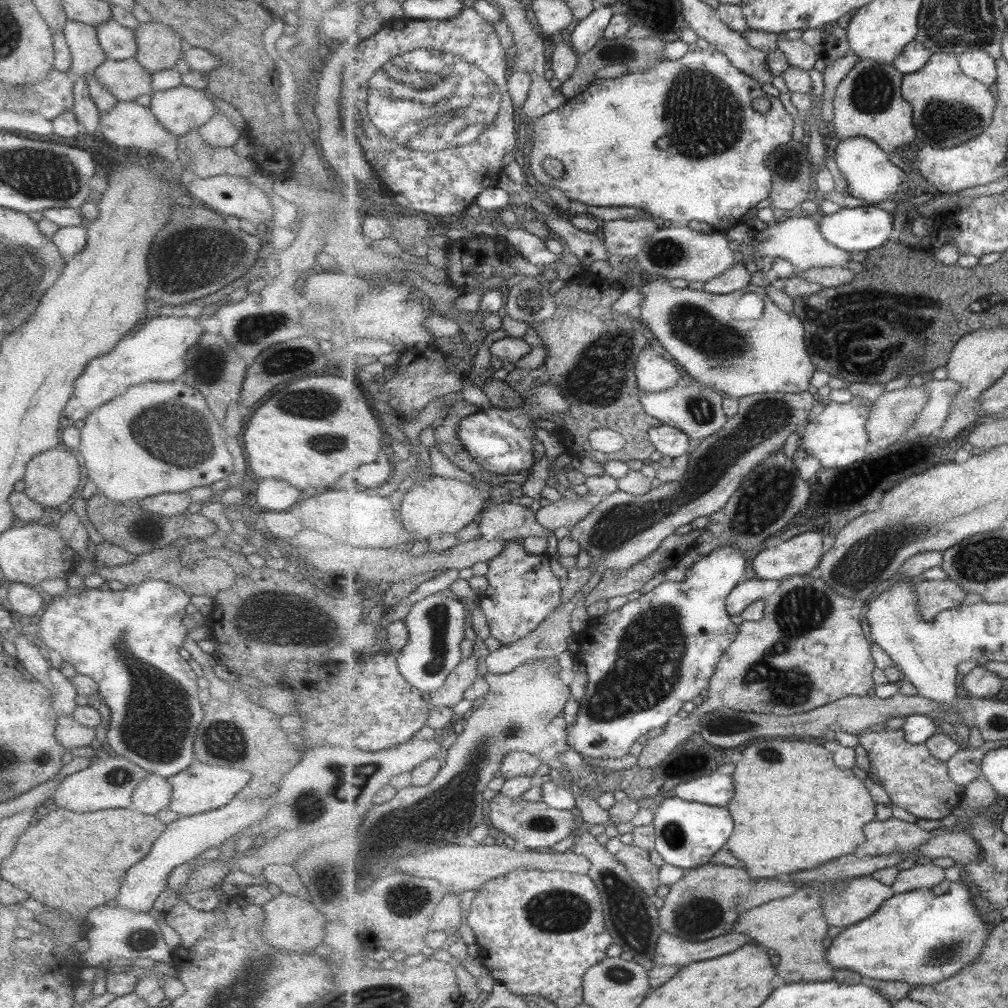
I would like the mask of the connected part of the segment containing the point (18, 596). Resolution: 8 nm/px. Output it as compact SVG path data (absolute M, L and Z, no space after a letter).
M11 582L7 599L20 621L33 621L36 612L42 608L42 603L45 602L45 595L39 593L37 588L32 588L23 583Z

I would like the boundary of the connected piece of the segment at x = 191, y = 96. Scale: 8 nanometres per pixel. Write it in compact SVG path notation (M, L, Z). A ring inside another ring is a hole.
M178 86L171 90L151 94L149 110L173 135L180 137L188 130L201 128L217 113L213 100L206 97L206 90Z

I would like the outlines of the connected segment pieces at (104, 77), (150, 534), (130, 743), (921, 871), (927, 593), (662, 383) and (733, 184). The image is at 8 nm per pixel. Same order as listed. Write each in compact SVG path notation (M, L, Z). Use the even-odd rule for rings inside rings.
M135 57L126 60L107 58L92 74L118 101L134 101L151 93L153 74L147 72Z
M96 492L86 501L86 511L89 520L102 534L105 541L115 544L136 556L168 547L172 543L186 542L192 535L203 540L221 530L219 523L209 520L200 512L192 514L186 511L181 515L178 514L178 516L160 516L142 510L139 501L118 502L118 500L114 501L106 498L100 492Z
M164 581L126 587L126 590L81 589L51 598L41 619L35 620L40 625L37 640L50 651L58 652L63 661L76 668L77 674L90 676L98 683L99 693L111 711L106 748L149 773L167 778L194 762L194 740L205 715L198 698L199 678L178 653L190 632L183 623L190 595Z
M933 862L900 871L893 884L896 894L906 894L921 888L934 888L946 880L946 870Z
M925 580L917 584L917 596L920 597L922 613L926 621L937 621L945 613L952 613L966 600L968 593L956 581Z
M648 348L648 352L640 358L638 376L644 392L664 392L682 380L680 368L670 362L670 358L660 356L654 348Z
M705 45L700 46L695 51L690 51L681 59L675 61L658 61L656 65L650 67L646 72L639 74L626 74L616 79L597 79L587 92L569 99L563 108L540 118L534 129L536 129L536 139L532 142L533 150L531 152L530 168L534 172L534 176L539 183L546 183L560 188L565 192L566 196L573 200L579 200L589 204L590 206L602 207L636 207L642 211L650 212L657 218L672 220L678 222L677 225L687 226L688 222L693 220L701 223L708 222L716 231L729 231L736 228L740 221L752 210L756 208L756 204L760 204L762 200L771 198L773 191L773 168L769 165L771 158L778 148L788 145L794 141L794 128L796 128L796 120L794 116L786 110L786 106L782 104L782 100L776 96L770 96L764 86L760 82L750 77L748 73L744 73L741 68L730 60L726 53L716 47ZM756 98L768 98L772 103L772 108L766 114L758 112L754 108L754 100ZM548 158L555 158L563 162L565 166L565 175L561 178L554 178L548 174L548 170L544 168L544 162Z

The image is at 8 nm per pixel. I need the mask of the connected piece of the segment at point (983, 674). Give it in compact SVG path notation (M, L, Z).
M979 665L963 678L964 686L970 697L992 699L1000 695L1004 690L1002 675Z

